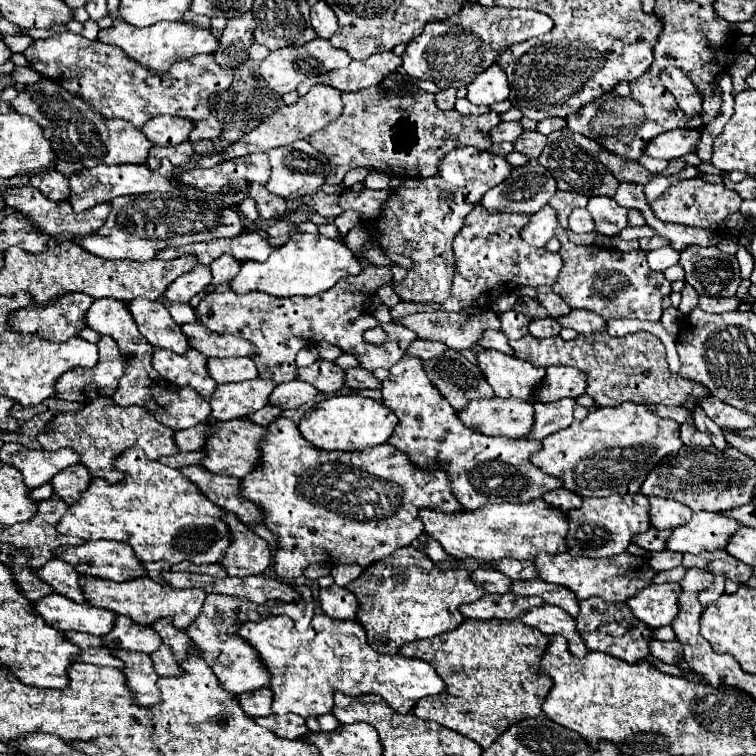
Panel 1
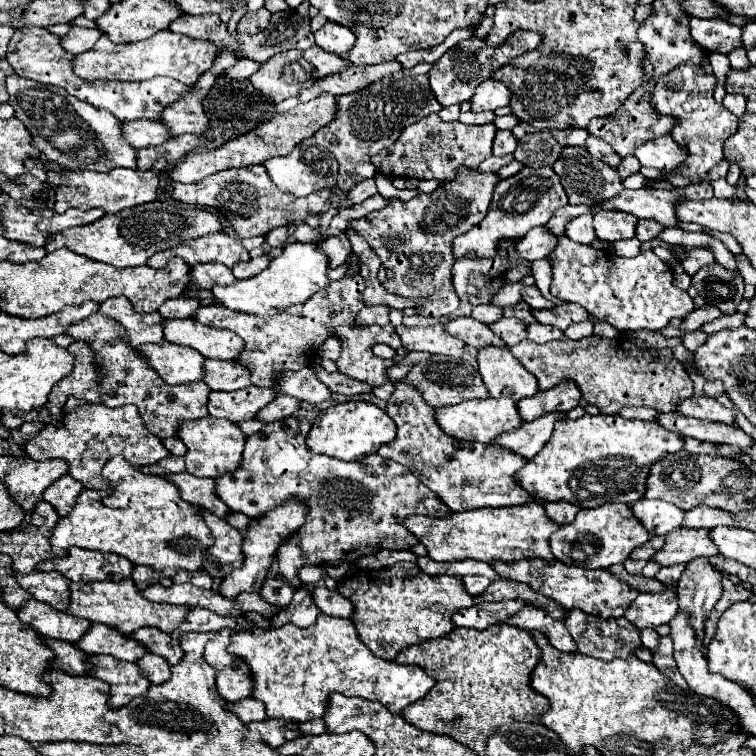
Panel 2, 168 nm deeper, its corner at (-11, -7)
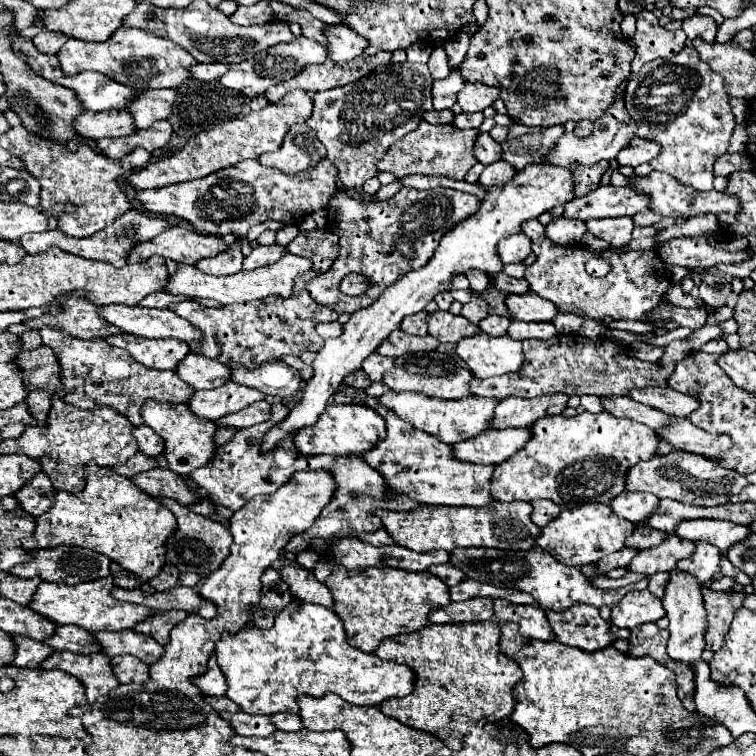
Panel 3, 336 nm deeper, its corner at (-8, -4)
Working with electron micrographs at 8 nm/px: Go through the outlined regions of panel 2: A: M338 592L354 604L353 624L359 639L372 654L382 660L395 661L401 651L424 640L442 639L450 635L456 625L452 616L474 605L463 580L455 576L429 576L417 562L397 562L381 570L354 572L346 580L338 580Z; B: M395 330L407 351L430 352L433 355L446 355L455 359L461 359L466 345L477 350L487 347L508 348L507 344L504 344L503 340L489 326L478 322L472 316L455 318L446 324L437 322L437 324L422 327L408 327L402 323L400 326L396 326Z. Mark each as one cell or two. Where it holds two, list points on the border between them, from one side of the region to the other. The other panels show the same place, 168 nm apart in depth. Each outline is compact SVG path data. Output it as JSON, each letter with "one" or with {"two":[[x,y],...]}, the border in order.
{"A":"one","B":{"two":[[445,324],[444,327],[449,332],[459,337],[466,344]]}}

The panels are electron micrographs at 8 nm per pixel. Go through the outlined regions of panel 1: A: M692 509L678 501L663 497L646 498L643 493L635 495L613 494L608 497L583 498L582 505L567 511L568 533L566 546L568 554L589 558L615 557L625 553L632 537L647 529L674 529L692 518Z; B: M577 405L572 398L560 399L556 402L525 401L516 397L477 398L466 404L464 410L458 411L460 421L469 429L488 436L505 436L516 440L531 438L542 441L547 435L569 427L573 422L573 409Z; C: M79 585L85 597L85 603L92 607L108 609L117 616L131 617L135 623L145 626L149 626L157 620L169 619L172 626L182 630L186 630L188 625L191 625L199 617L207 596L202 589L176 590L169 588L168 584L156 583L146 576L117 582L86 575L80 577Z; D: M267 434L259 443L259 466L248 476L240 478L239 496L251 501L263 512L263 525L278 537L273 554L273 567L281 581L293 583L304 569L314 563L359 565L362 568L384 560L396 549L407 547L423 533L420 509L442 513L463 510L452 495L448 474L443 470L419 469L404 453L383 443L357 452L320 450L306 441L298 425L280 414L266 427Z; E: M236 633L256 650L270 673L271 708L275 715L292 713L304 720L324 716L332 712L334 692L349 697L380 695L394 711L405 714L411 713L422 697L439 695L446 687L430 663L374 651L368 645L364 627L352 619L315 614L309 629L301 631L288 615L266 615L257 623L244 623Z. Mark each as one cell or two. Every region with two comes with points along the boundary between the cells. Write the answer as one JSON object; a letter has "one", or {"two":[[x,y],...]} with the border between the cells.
{"A":{"two":[[648,498],[648,516],[651,526]]},"B":{"two":[[533,401],[532,419],[530,436]]},"C":"one","D":"one","E":"one"}

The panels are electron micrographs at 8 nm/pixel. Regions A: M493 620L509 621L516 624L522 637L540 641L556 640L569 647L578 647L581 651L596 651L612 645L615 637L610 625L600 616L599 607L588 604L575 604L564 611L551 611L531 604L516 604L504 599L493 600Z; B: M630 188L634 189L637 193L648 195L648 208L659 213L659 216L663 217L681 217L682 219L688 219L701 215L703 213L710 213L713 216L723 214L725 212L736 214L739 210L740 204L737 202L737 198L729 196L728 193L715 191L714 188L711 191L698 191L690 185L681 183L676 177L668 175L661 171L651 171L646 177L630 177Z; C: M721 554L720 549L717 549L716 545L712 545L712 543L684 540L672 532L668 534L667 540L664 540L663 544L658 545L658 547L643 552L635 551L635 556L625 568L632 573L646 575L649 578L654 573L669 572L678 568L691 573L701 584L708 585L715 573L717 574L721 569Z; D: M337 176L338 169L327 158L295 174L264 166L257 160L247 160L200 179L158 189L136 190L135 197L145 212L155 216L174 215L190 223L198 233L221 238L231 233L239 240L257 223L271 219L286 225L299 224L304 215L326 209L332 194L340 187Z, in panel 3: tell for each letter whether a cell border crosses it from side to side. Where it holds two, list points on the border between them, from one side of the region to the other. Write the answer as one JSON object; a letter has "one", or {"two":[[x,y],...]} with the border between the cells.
{"A":{"two":[[545,610],[547,623],[555,639]]},"B":"one","C":{"two":[[695,542],[692,552],[682,558],[676,564],[677,567]]},"D":"one"}

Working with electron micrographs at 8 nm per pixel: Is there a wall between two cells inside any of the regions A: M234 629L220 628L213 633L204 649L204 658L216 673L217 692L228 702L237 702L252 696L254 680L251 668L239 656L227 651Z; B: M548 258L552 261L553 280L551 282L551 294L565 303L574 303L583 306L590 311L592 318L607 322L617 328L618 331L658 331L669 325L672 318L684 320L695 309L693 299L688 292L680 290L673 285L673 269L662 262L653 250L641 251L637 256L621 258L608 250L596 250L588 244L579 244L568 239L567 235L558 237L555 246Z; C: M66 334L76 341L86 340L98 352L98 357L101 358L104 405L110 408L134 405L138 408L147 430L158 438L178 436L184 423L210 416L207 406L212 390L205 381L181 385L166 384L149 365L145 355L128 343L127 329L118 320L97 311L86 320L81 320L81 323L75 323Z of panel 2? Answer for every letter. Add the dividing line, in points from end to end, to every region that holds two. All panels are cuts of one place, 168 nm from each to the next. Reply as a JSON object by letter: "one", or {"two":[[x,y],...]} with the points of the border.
{"A":"one","B":"one","C":"one"}

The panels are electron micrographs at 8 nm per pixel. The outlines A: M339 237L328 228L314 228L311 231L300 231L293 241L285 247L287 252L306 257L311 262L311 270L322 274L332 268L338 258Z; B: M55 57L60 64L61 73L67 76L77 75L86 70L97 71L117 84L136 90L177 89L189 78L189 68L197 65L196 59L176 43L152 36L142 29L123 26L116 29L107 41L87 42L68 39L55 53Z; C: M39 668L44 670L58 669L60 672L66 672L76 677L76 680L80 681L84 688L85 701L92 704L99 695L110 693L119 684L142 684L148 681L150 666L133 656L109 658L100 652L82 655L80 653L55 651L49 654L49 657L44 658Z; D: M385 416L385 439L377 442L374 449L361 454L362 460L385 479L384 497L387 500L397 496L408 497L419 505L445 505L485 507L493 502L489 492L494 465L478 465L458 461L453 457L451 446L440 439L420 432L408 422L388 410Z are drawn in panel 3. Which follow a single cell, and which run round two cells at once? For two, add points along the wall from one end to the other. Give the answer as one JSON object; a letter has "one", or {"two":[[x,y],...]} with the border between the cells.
{"A":"one","B":"one","C":{"two":[[109,658],[108,665],[118,684]]},"D":"one"}

